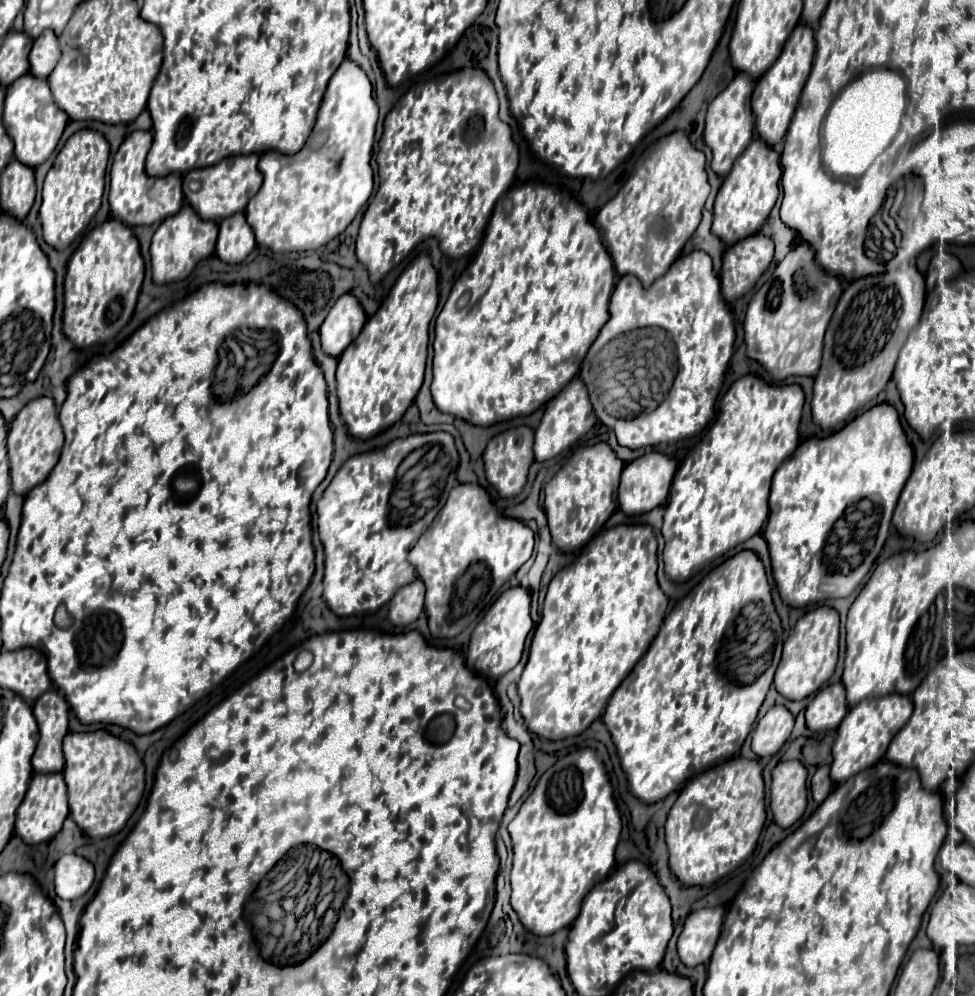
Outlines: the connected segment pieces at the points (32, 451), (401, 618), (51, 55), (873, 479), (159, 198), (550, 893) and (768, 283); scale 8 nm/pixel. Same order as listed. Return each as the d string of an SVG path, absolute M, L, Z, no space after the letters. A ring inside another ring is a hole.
M41 396L31 400L13 420L9 436L7 436L7 450L11 462L11 482L13 492L25 496L37 484L45 482L55 464L59 462L63 448L63 430L55 412L55 402L49 396Z
M417 578L415 582L397 590L397 594L389 602L389 622L395 626L407 626L415 622L423 612L425 600L425 584Z
M47 30L43 36L39 36L35 42L33 42L33 50L31 50L31 56L29 56L29 62L31 62L31 74L35 78L43 78L47 80L55 68L55 64L59 62L59 44L57 44L57 36L55 32Z
M889 404L873 406L829 438L811 438L809 442L803 442L795 454L781 464L773 476L769 496L771 514L763 530L763 538L769 544L773 578L777 582L779 596L787 606L805 608L807 604L817 604L829 598L847 598L855 592L887 540L893 510L899 500L899 492L907 482L907 476L911 476L911 468L913 448L909 446L907 436L899 424L897 410Z
M133 132L119 146L113 166L111 166L111 186L109 186L109 206L111 216L121 220L127 226L149 226L153 222L163 222L167 216L173 216L183 206L181 176L169 174L165 178L149 178L145 174L145 158L151 148L151 132Z
M583 748L557 760L539 778L535 790L523 802L507 830L513 842L511 906L521 924L535 936L553 936L561 928L571 928L587 892L591 892L599 880L607 880L609 872L615 868L615 848L621 836L621 816L613 798L613 788L595 750Z
M807 244L795 246L779 268L761 278L749 302L743 324L747 356L757 360L775 380L785 380L789 376L815 378L821 366L825 328L835 312L835 304L843 288L837 276L823 272L823 268L815 262L815 252ZM773 292L779 292L781 296L781 304L777 308L769 302Z

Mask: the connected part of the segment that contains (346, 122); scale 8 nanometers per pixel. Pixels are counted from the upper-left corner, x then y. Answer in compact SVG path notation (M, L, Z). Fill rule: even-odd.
M349 58L343 60L339 70L333 74L327 86L323 104L319 108L317 124L301 152L295 156L285 156L279 152L265 152L259 160L259 170L263 174L261 190L249 200L247 222L251 224L257 244L273 252L301 252L317 250L337 238L355 218L359 208L369 200L373 192L373 170L371 170L371 150L377 124L377 102L373 100L373 86L367 74L353 64Z

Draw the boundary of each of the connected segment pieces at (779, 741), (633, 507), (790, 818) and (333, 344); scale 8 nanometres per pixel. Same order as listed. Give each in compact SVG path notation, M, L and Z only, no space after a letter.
M773 706L753 730L753 752L759 758L771 758L789 740L793 730L793 714L785 706Z
M647 452L641 458L625 464L625 470L621 474L621 486L619 486L619 508L621 508L621 512L625 512L627 516L639 516L639 514L651 512L653 508L661 506L667 500L675 470L677 470L677 464L673 464L661 452Z
M799 760L779 762L771 782L771 812L779 828L793 826L807 808L807 770Z
M343 294L321 326L321 346L333 358L339 358L345 348L359 336L367 316L353 294Z

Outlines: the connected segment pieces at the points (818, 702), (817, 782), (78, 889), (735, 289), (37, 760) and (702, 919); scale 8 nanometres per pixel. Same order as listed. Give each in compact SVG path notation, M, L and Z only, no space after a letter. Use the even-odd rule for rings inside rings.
M841 684L827 686L817 692L813 702L805 710L805 724L813 732L835 730L843 716L847 716L849 706L845 700L845 690Z
M819 766L813 780L811 780L811 796L817 804L821 804L831 792L833 792L835 784L829 778L829 766Z
M65 854L55 864L55 894L63 900L81 898L93 884L93 864L77 854Z
M753 234L727 248L721 268L721 288L727 302L745 296L773 262L775 244L771 238Z
M51 688L33 704L35 720L39 724L39 744L33 754L33 770L39 774L53 774L63 770L63 752L61 742L67 734L69 722L69 704L65 696Z
M723 906L703 908L687 916L683 932L677 942L679 958L685 966L695 968L699 964L709 962L721 934L723 918L725 918Z

